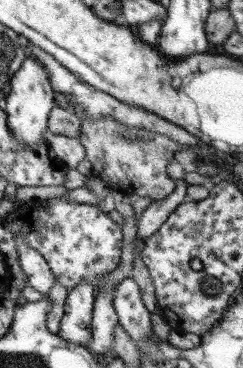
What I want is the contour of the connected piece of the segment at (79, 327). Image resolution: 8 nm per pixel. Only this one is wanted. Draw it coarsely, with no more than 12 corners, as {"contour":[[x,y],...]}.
{"contour":[[79,282],[67,292],[55,335],[86,346],[96,287]]}

